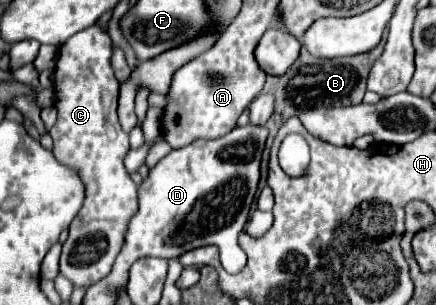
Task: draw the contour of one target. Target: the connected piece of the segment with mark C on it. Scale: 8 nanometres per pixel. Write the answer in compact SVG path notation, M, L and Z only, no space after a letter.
M90 26L74 34L66 44L60 46L58 62L56 62L58 122L50 130L50 136L54 140L54 156L58 148L56 160L78 172L86 194L80 212L70 224L70 236L62 244L62 256L60 256L60 274L68 278L74 284L74 288L88 288L110 274L114 258L118 256L122 246L126 220L130 220L130 216L136 212L136 184L130 180L122 164L122 156L128 152L130 146L128 146L128 136L122 132L116 116L118 80L110 66L110 56L112 56L112 40L108 32L104 32L100 26Z

